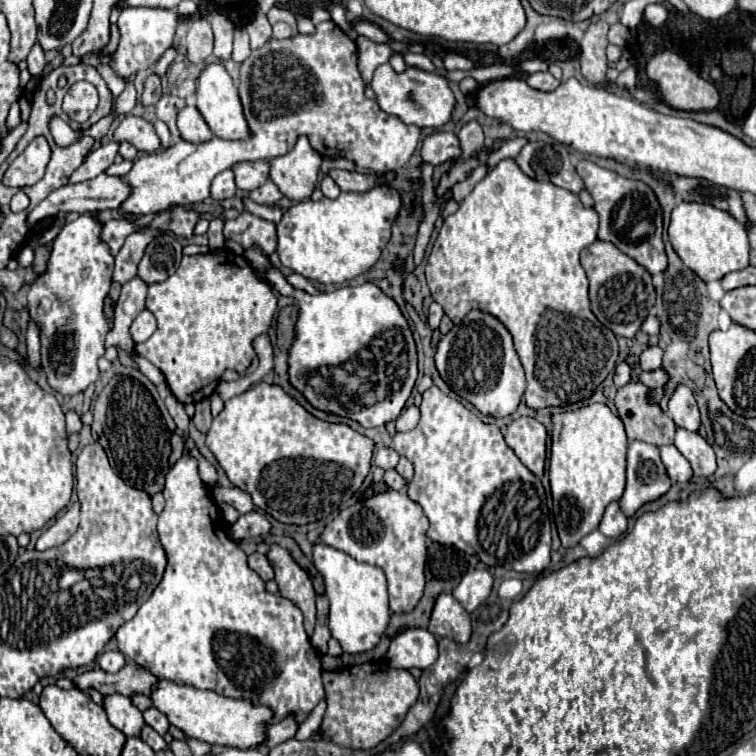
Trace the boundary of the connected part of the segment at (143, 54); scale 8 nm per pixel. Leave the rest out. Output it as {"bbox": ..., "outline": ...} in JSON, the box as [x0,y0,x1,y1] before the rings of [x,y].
{"bbox":[110,7,180,79],"outline":[[[128,7],[128,9],[122,9],[116,23],[118,23],[118,29],[120,29],[120,43],[114,51],[110,67],[114,69],[116,75],[128,79],[138,69],[152,69],[156,65],[156,61],[162,57],[162,53],[174,41],[174,33],[178,29],[180,17],[174,11],[166,11],[166,9]]]}

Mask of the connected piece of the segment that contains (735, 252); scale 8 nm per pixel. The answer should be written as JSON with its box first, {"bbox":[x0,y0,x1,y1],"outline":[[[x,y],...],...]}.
{"bbox":[668,203,748,281],"outline":[[[680,203],[672,211],[668,239],[682,263],[704,281],[722,279],[726,273],[748,267],[746,227],[726,211],[716,209],[708,203]]]}

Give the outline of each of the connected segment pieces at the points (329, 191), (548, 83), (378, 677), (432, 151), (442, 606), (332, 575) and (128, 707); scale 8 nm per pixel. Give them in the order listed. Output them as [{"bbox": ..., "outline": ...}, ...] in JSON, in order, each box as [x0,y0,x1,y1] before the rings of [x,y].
[{"bbox":[320,175,340,199],"outline":[[[324,175],[322,183],[320,183],[320,189],[322,193],[328,197],[328,199],[336,199],[340,195],[340,187],[334,183],[334,179],[330,175]]]},{"bbox":[526,71,560,91],"outline":[[[548,71],[546,73],[534,73],[534,75],[528,75],[526,77],[526,83],[532,87],[532,89],[538,89],[538,91],[554,91],[560,81],[554,79]]]},{"bbox":[314,661,418,749],"outline":[[[374,661],[340,671],[324,671],[322,679],[326,689],[328,709],[322,721],[324,733],[322,735],[316,733],[314,739],[326,737],[350,749],[376,747],[404,721],[408,709],[418,699],[416,679],[406,669],[388,667],[386,661]]]},{"bbox":[420,131,460,165],"outline":[[[434,131],[422,139],[420,155],[422,155],[422,161],[432,165],[440,165],[452,157],[458,157],[460,155],[458,137],[454,133]]]},{"bbox":[430,593,470,643],"outline":[[[440,593],[430,617],[430,627],[436,637],[448,637],[456,643],[468,643],[470,639],[470,615],[448,593]]]},{"bbox":[312,543,390,653],"outline":[[[324,543],[312,545],[312,561],[314,567],[324,577],[326,597],[330,599],[330,633],[340,641],[344,653],[364,653],[378,645],[382,633],[390,621],[388,607],[388,591],[384,571],[376,565],[360,563],[352,559],[348,553],[328,547]]]},{"bbox":[102,693,144,737],"outline":[[[120,693],[106,695],[102,707],[108,715],[108,721],[116,729],[120,729],[126,737],[138,737],[140,735],[144,719],[142,719],[142,713],[134,707],[130,697],[124,697]]]}]

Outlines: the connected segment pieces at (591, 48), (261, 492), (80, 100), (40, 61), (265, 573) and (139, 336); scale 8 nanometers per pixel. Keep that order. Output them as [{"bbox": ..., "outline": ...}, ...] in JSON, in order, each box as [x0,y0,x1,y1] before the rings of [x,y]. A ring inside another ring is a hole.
[{"bbox":[580,19,608,83],"outline":[[[594,19],[584,33],[580,43],[580,67],[582,75],[590,83],[604,83],[606,81],[606,39],[608,23],[604,19]]]},{"bbox":[206,383,374,525],"outline":[[[258,383],[252,389],[244,391],[242,395],[236,395],[226,401],[224,411],[212,421],[206,445],[214,453],[216,461],[220,463],[220,467],[224,469],[234,487],[246,491],[258,509],[290,525],[306,525],[312,521],[326,519],[334,509],[346,503],[360,489],[364,477],[368,475],[374,447],[372,439],[356,433],[348,425],[326,423],[312,417],[280,387],[266,383]]]},{"bbox":[62,81,96,123],"outline":[[[78,81],[68,89],[68,95],[62,103],[64,113],[76,121],[86,123],[96,109],[96,87],[88,81]]]},{"bbox":[26,43,46,79],"outline":[[[36,43],[36,45],[32,47],[32,51],[28,53],[26,63],[28,63],[28,71],[30,71],[30,75],[36,77],[36,79],[40,79],[44,67],[46,67],[46,57],[44,57],[44,51],[42,51],[42,47],[40,47],[38,43]]]},{"bbox":[248,553,274,581],"outline":[[[252,553],[252,555],[248,557],[248,565],[250,565],[250,569],[254,569],[264,581],[274,579],[274,571],[272,571],[266,555],[262,555],[262,553]]]},{"bbox":[130,309,156,343],"outline":[[[144,309],[144,311],[134,319],[134,323],[132,323],[132,327],[130,327],[130,335],[132,335],[134,343],[144,343],[144,341],[148,341],[148,339],[154,335],[154,331],[156,331],[156,319],[154,319],[154,315],[152,315],[148,309]]]}]

